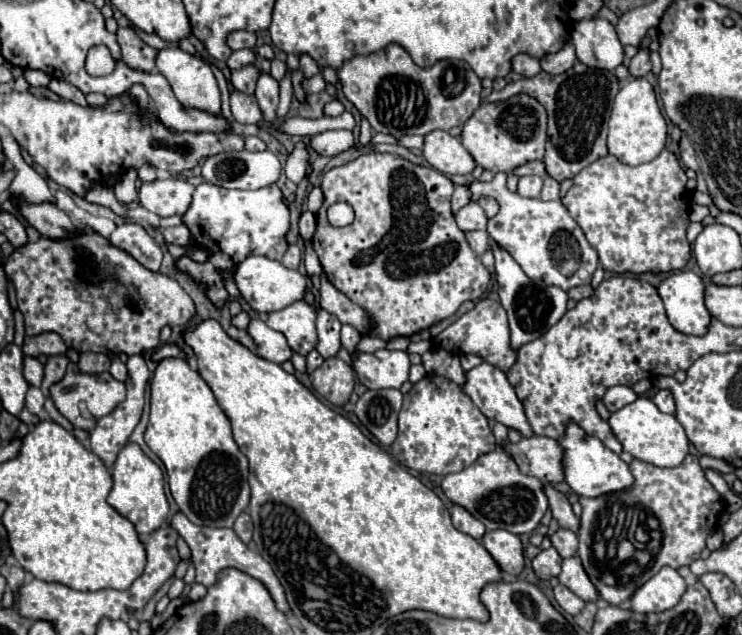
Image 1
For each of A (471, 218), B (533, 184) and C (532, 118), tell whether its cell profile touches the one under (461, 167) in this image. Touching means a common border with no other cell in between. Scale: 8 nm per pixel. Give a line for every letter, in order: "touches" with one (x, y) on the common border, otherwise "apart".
A: apart
B: apart
C: touches (468, 151)

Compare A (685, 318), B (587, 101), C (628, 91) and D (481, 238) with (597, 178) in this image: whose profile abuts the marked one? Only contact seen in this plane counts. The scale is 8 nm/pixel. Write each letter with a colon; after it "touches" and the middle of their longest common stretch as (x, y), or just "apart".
A: touches (680, 269)
B: touches (589, 164)
C: touches (635, 165)
D: apart

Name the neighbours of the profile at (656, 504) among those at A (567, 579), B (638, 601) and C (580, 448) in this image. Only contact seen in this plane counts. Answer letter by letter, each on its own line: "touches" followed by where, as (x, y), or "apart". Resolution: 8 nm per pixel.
A: touches (588, 577)
B: touches (649, 579)
C: touches (613, 491)

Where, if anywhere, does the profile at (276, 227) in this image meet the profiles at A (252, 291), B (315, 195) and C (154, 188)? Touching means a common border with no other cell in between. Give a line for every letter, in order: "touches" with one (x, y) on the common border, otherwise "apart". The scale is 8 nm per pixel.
A: touches (255, 255)
B: apart
C: touches (189, 204)

